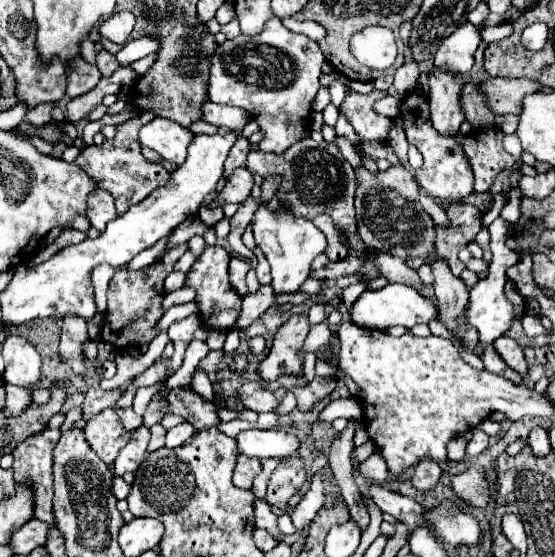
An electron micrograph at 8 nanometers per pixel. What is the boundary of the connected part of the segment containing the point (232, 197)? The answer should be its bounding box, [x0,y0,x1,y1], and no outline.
[211,167,255,207]

